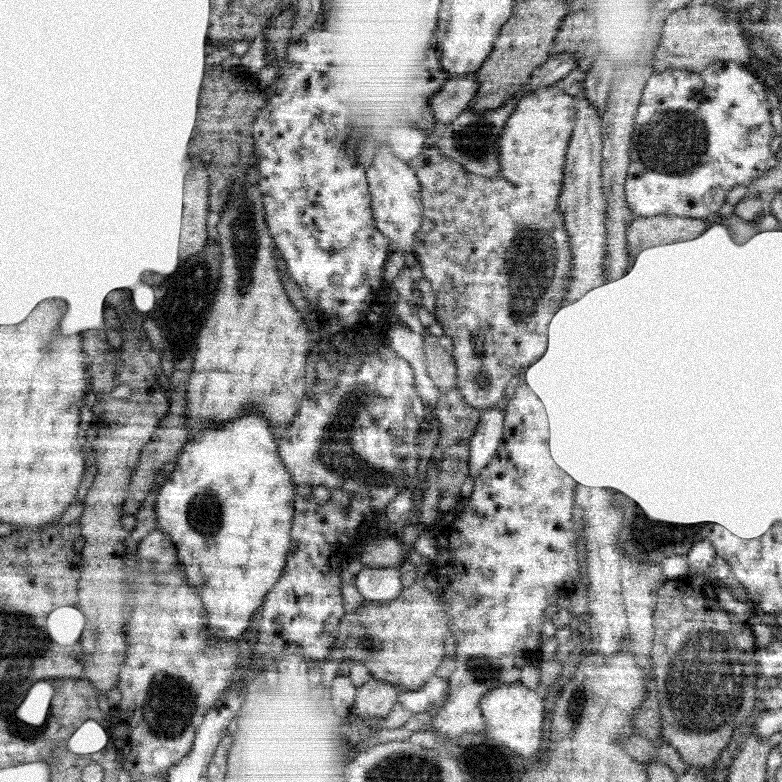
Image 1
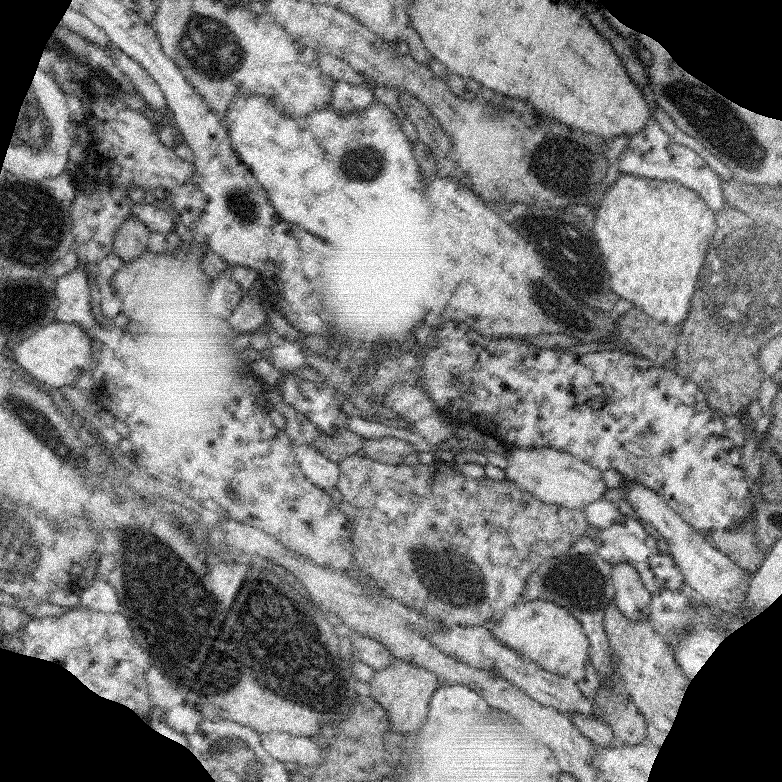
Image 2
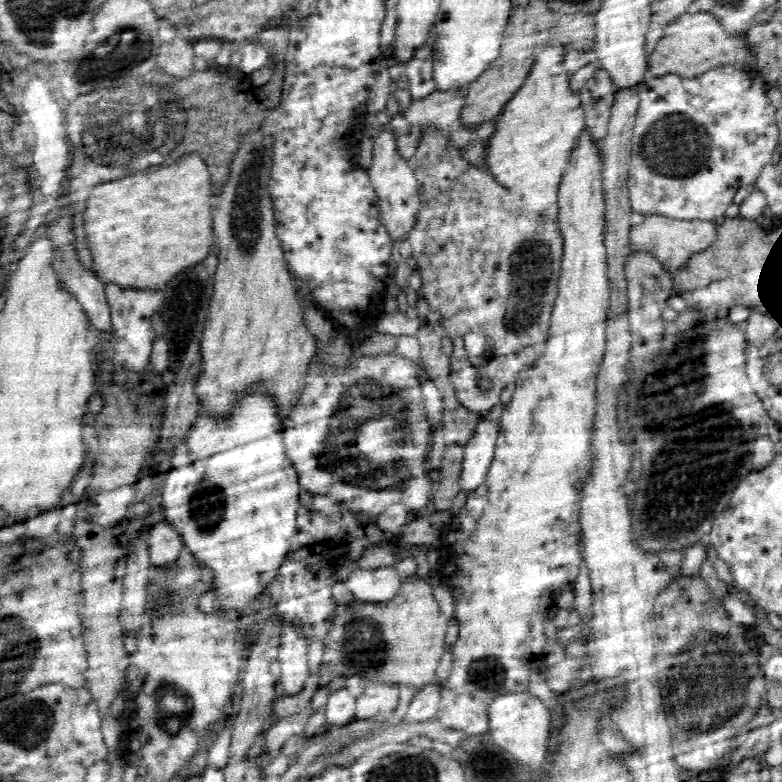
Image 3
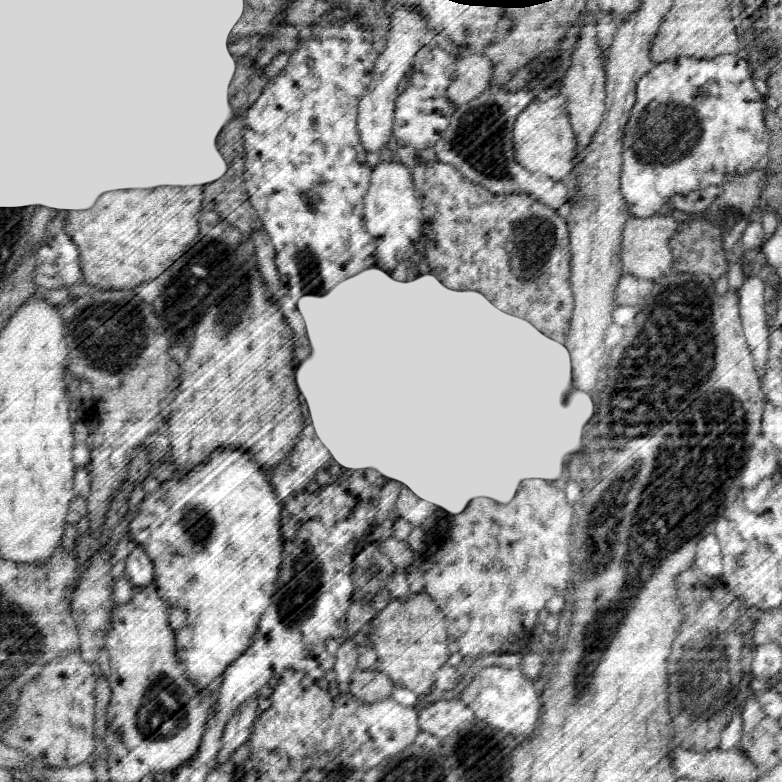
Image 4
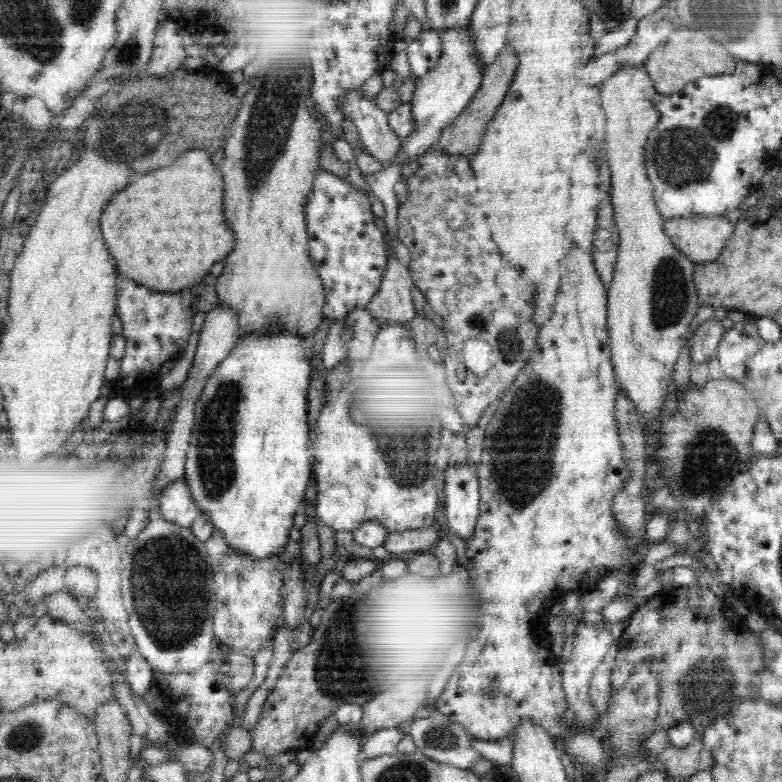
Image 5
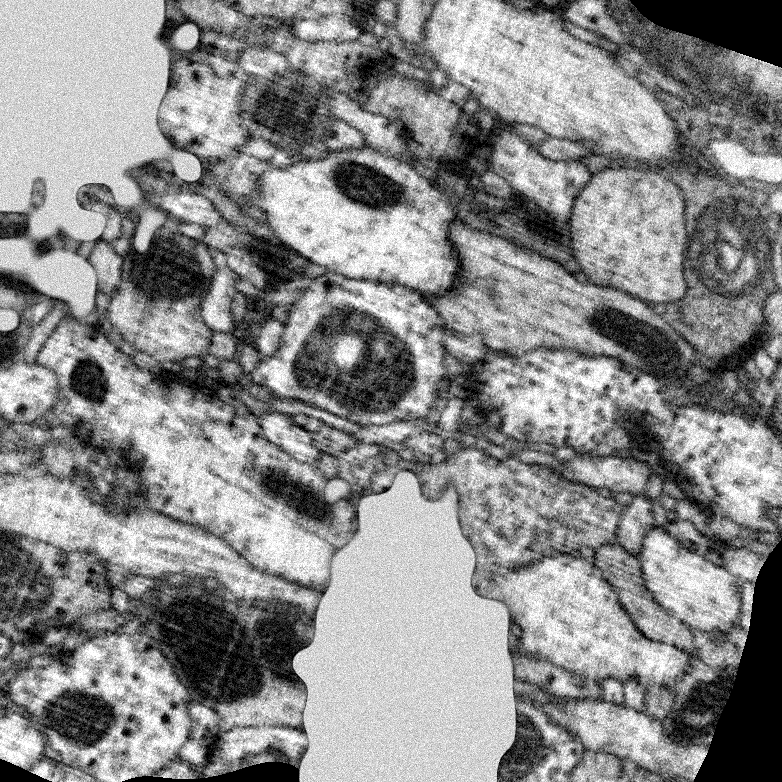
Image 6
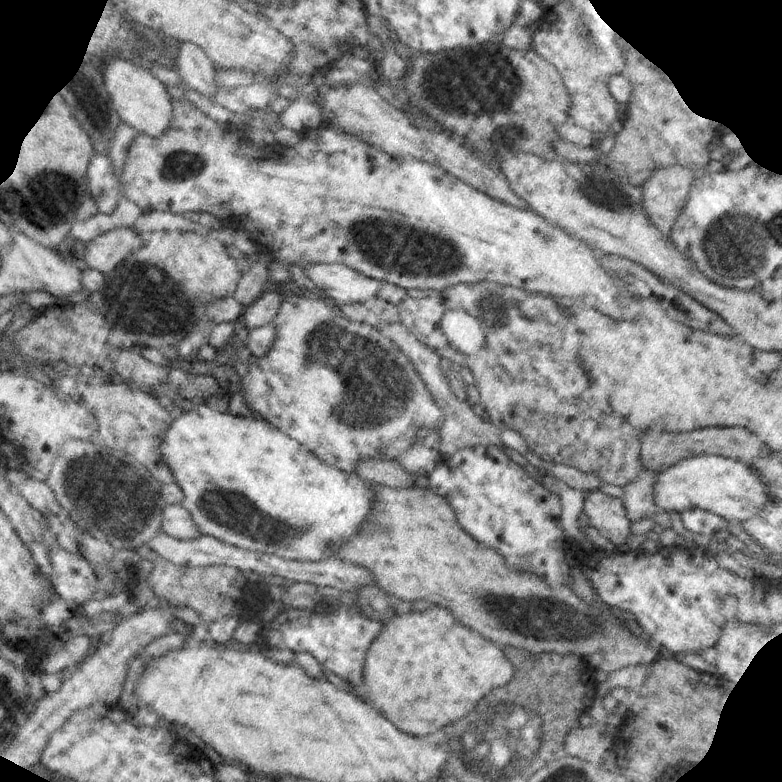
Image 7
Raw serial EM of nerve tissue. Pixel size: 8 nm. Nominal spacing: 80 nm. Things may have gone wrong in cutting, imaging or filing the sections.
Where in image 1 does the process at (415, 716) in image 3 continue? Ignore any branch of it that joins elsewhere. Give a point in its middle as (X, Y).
(418, 702)

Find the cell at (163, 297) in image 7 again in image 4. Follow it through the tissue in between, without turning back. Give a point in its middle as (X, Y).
(411, 635)

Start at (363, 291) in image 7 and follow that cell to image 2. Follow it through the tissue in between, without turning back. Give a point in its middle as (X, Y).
(324, 475)

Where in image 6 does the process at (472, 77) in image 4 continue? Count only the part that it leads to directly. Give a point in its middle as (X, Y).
(637, 517)

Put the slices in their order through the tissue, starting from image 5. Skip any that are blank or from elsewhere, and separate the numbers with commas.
5, 7, 6, 3, 1, 2, 4

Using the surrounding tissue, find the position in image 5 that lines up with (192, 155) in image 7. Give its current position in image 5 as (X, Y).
(507, 676)

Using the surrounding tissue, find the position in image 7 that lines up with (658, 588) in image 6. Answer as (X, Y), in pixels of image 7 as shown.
(713, 464)

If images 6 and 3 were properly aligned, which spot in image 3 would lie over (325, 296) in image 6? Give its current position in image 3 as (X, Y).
(327, 487)

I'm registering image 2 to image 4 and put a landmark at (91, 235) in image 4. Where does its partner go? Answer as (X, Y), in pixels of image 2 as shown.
(666, 194)

